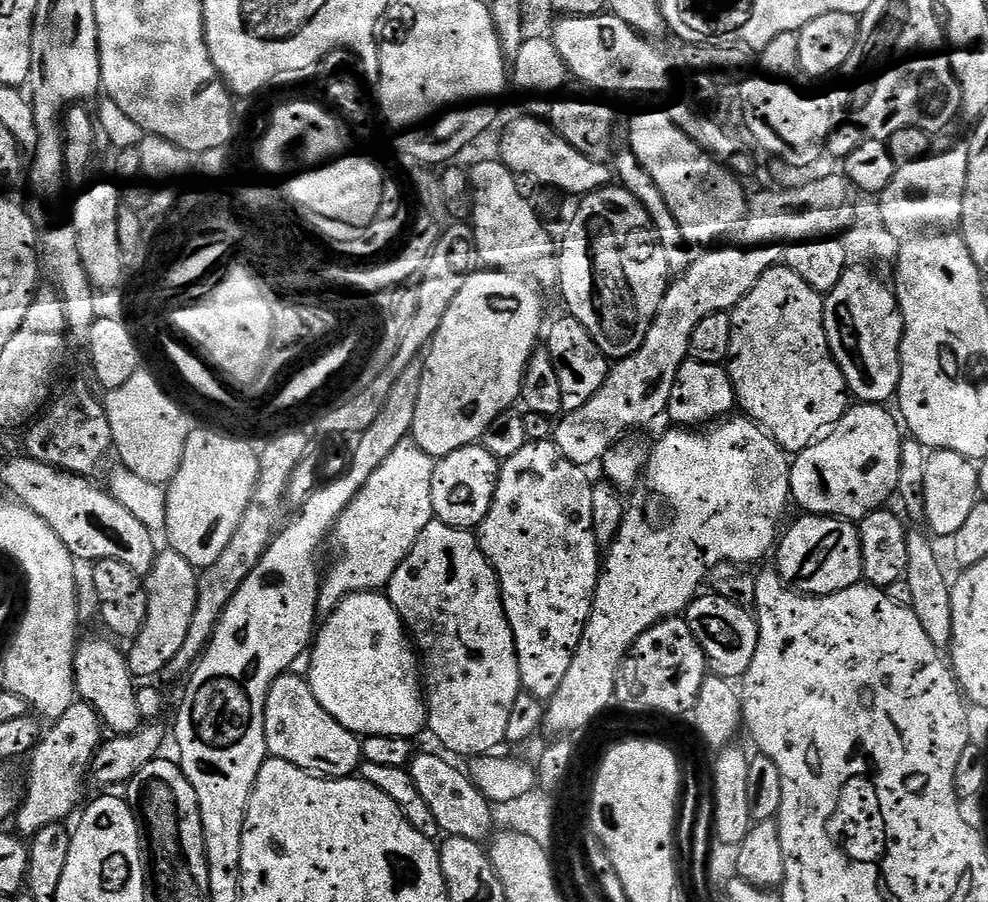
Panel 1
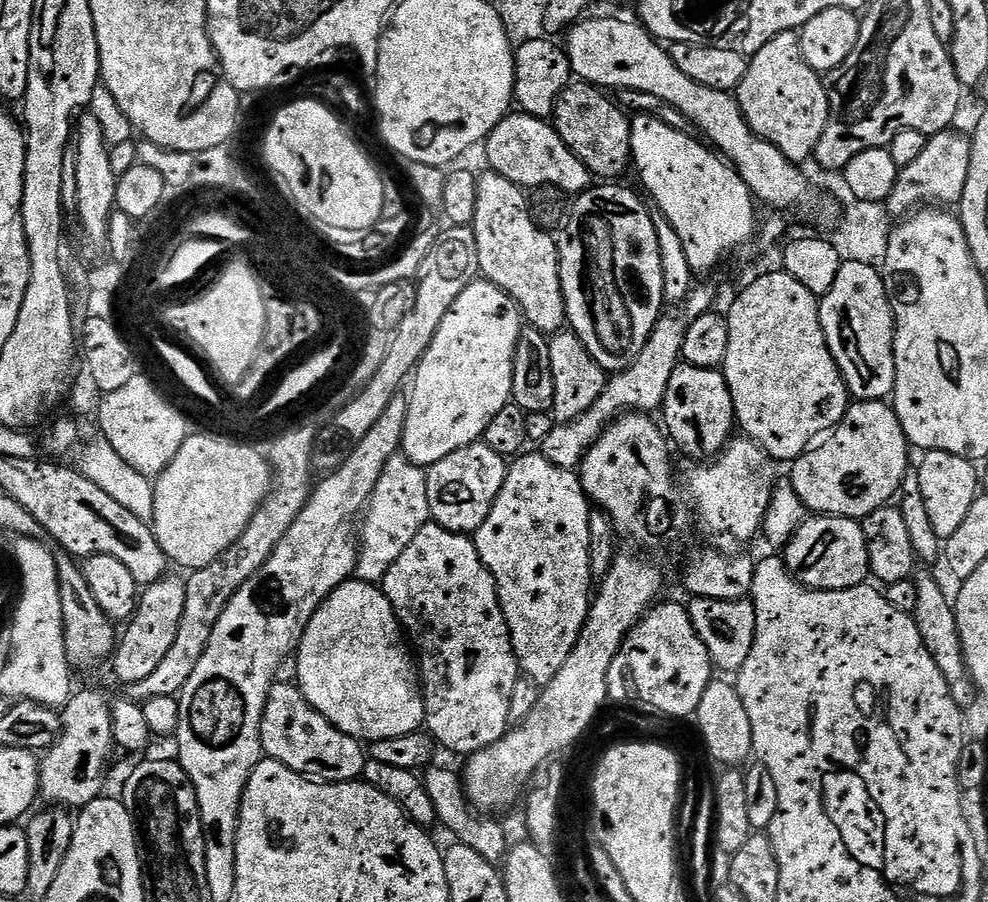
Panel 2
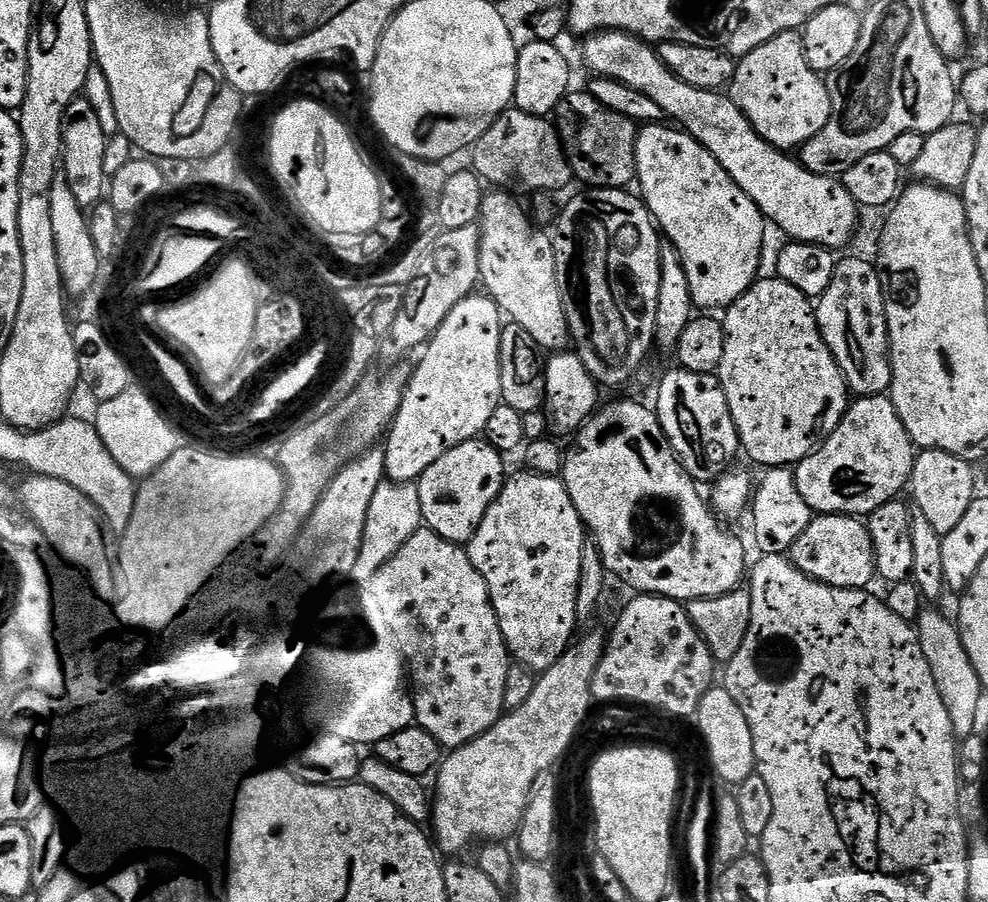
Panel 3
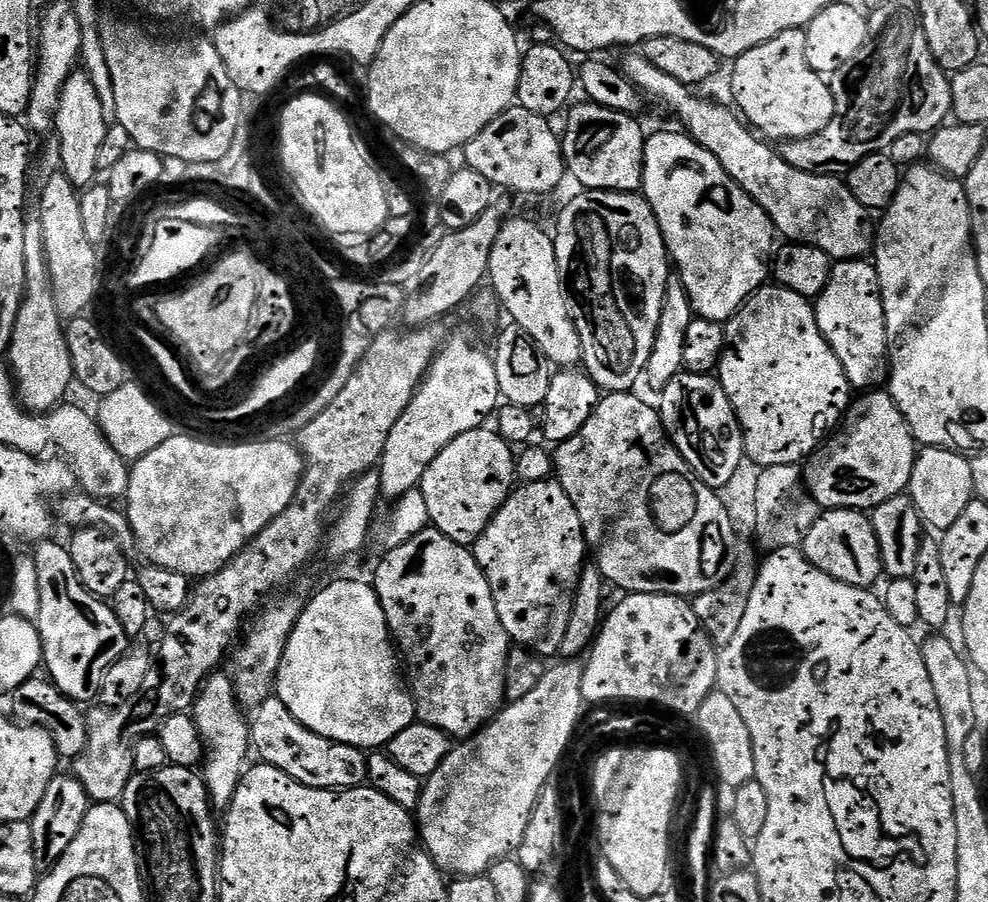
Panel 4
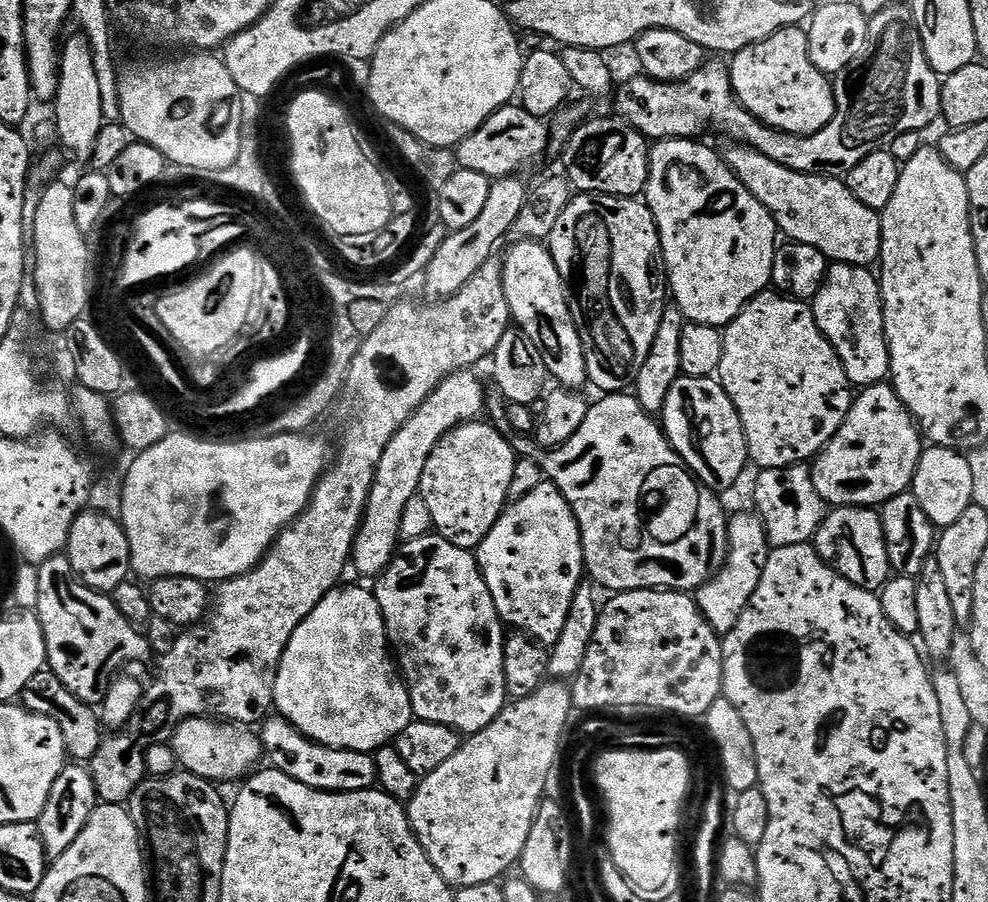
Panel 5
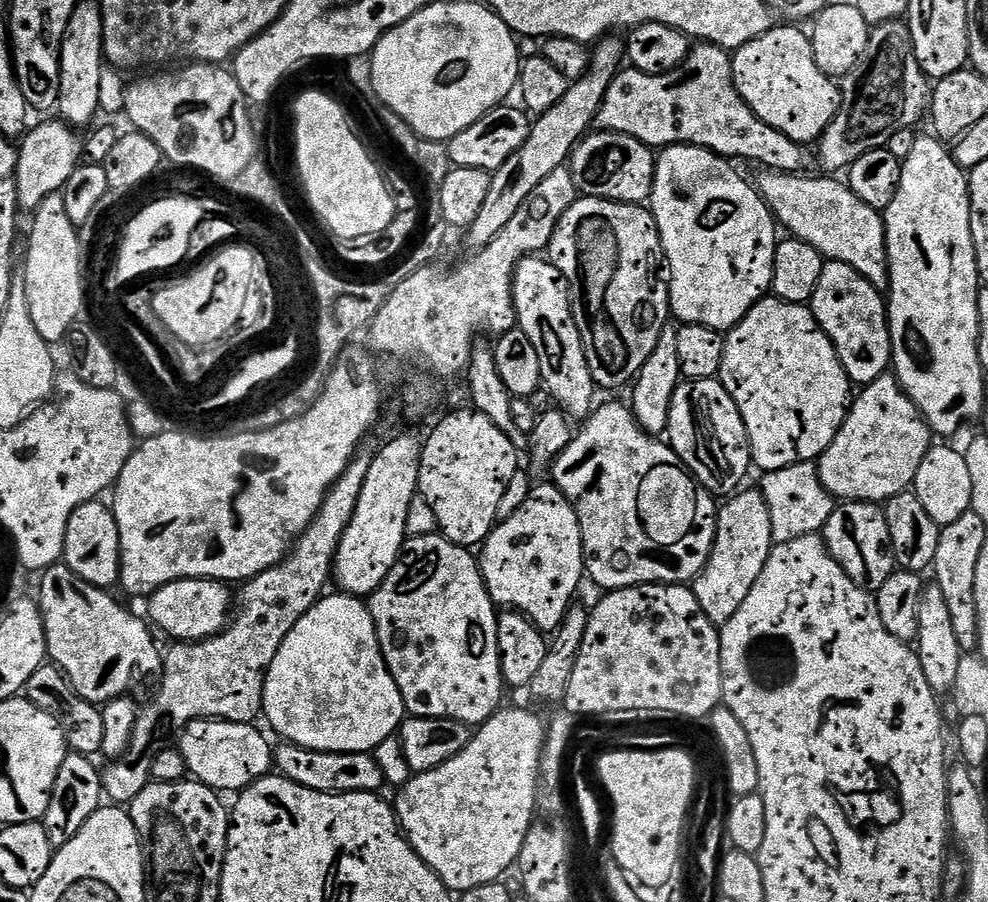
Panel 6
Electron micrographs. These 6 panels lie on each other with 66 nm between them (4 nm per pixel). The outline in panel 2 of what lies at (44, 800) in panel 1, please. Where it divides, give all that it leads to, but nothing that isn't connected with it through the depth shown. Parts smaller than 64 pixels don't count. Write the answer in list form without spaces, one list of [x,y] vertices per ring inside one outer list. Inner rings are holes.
[[[80,689],[73,693],[71,699],[67,701],[64,707],[61,709],[61,732],[57,736],[56,740],[54,740],[51,746],[45,751],[46,756],[41,759],[40,763],[40,793],[41,799],[46,800],[48,804],[57,804],[66,808],[71,808],[70,806],[74,806],[73,809],[79,810],[84,806],[88,805],[93,800],[99,799],[102,795],[102,788],[104,786],[104,770],[106,768],[105,764],[109,758],[111,752],[114,752],[114,745],[111,740],[111,707],[109,706],[108,701],[104,703],[108,698],[107,694],[100,690],[82,690]]]

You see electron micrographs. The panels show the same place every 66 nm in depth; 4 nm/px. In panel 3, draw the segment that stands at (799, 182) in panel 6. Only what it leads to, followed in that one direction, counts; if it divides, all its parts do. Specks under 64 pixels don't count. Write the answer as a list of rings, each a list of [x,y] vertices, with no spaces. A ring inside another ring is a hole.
[[[598,32],[587,37],[584,44],[584,64],[596,76],[609,76],[634,90],[642,90],[646,98],[654,98],[658,106],[662,106],[665,117],[673,116],[675,123],[710,153],[716,161],[730,174],[730,178],[751,200],[760,207],[760,212],[769,221],[772,220],[792,240],[801,240],[807,244],[821,244],[824,248],[841,250],[852,240],[856,232],[856,212],[858,205],[846,190],[846,186],[830,176],[819,176],[806,170],[799,159],[792,160],[787,151],[768,144],[756,133],[754,126],[742,114],[740,107],[732,100],[731,95],[723,91],[711,92],[690,86],[690,82],[682,82],[660,61],[659,51],[649,41],[629,32]]]

